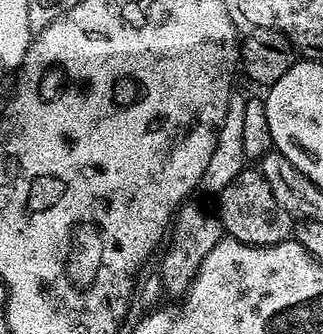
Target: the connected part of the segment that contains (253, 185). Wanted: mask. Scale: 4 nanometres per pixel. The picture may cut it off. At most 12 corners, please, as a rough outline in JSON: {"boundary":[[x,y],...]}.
{"boundary":[[259,170],[219,192],[231,238],[269,247],[293,238],[294,216]]}

